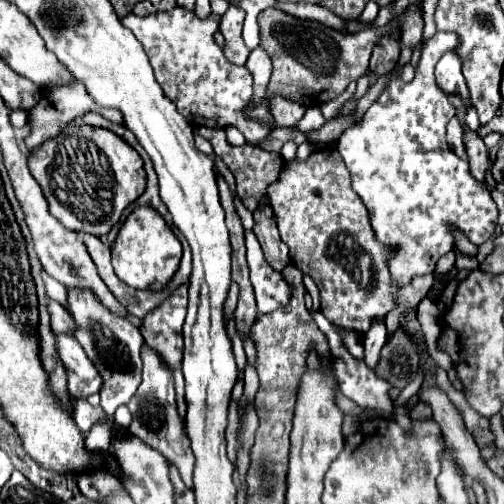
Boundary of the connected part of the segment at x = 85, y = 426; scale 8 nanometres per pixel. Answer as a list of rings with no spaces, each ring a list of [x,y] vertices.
[[[72,397],[72,413],[74,413],[74,419],[76,419],[76,425],[80,427],[82,433],[88,433],[90,427],[96,423],[96,421],[102,421],[104,419],[104,411],[102,407],[94,407],[90,405],[86,399],[76,399]]]

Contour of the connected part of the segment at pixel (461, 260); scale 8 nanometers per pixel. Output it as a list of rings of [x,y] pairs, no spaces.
[[[455,248],[454,251],[456,254],[455,265],[459,271],[463,270],[463,269],[472,271],[479,267],[479,263],[478,263],[476,257],[465,255],[465,254],[461,253],[457,248]]]

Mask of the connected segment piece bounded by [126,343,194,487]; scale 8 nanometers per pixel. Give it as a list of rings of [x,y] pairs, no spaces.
[[[144,343],[142,351],[142,383],[136,389],[136,395],[126,403],[132,413],[130,431],[138,435],[146,445],[160,451],[170,463],[174,463],[188,487],[192,487],[192,467],[194,467],[194,455],[188,443],[188,435],[184,433],[184,421],[180,419],[176,411],[176,391],[172,383],[172,371],[164,367],[164,361],[152,347]]]

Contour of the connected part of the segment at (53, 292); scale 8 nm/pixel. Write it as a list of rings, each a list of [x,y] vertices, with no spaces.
[[[42,270],[42,277],[45,283],[46,294],[55,301],[58,301],[63,307],[67,305],[67,292],[65,287],[57,280],[50,277],[44,270]]]

